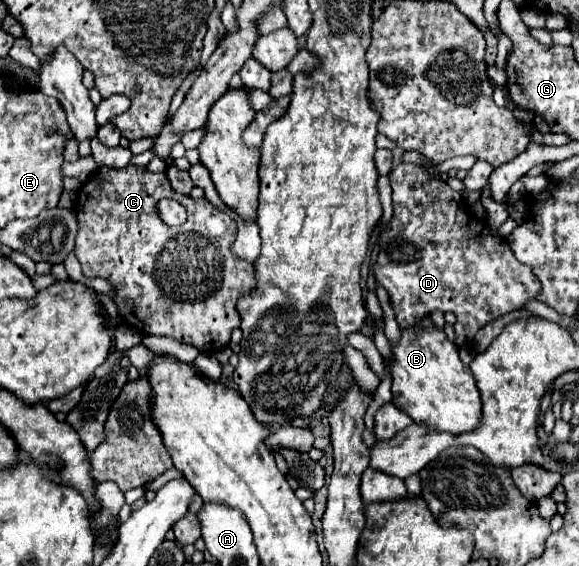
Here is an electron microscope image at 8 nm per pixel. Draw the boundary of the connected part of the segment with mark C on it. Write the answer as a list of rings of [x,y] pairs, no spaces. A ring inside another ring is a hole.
[[[135,165],[123,169],[101,167],[79,187],[75,211],[79,223],[75,255],[83,267],[83,275],[89,279],[107,279],[113,285],[117,313],[127,325],[139,329],[143,335],[173,337],[203,353],[215,353],[229,345],[231,331],[241,323],[235,303],[255,287],[251,263],[237,259],[229,249],[237,235],[237,225],[231,215],[215,209],[205,197],[191,199],[173,191],[165,173],[151,173],[147,167]],[[163,197],[177,199],[187,207],[187,223],[167,227],[157,217],[155,203]]]

